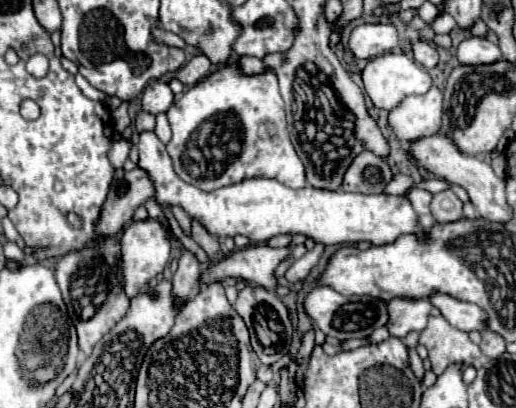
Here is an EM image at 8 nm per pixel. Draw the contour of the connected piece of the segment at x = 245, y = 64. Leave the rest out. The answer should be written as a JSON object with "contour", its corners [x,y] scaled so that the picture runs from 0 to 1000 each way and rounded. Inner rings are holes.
{"contour":[[[469,137],[465,147],[465,167],[477,176],[477,181],[504,181],[516,172],[516,162],[508,157],[504,142],[484,142],[484,137]]]}

